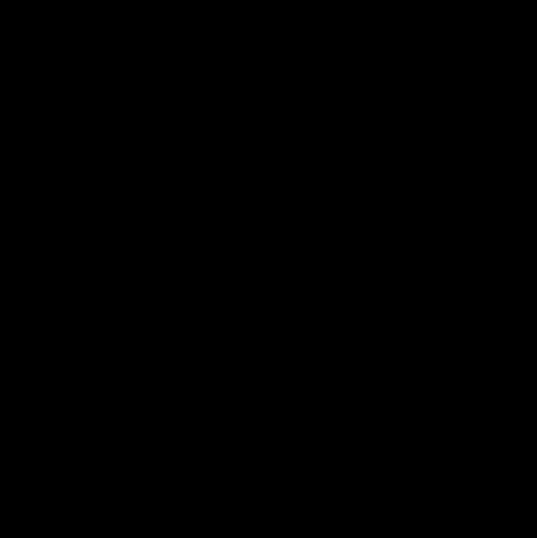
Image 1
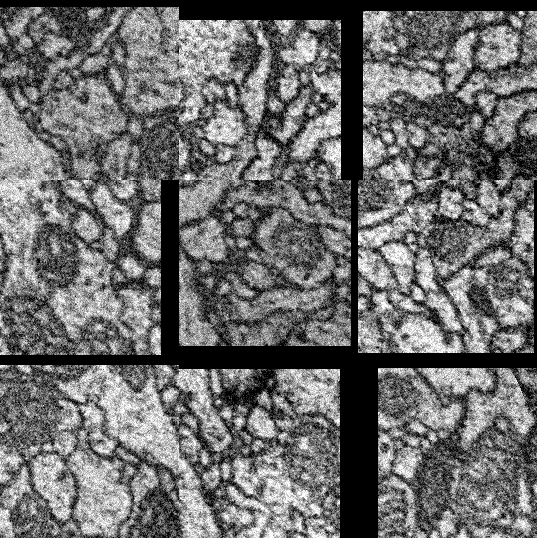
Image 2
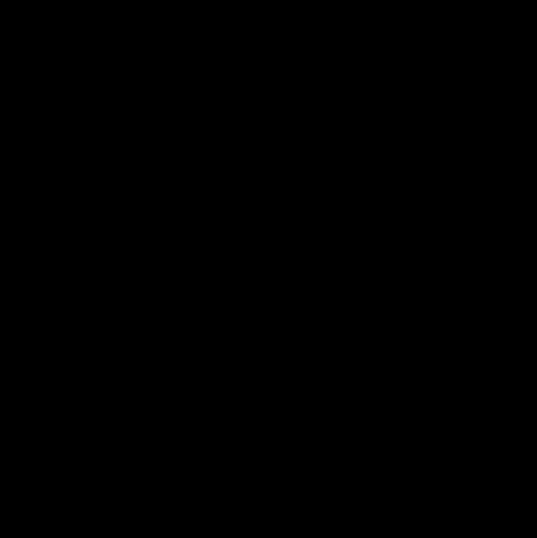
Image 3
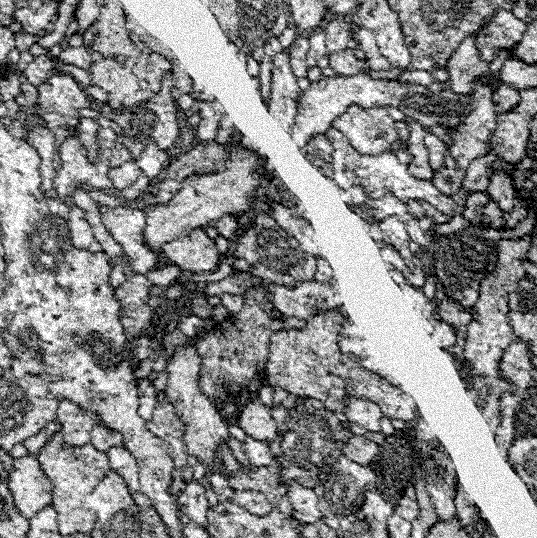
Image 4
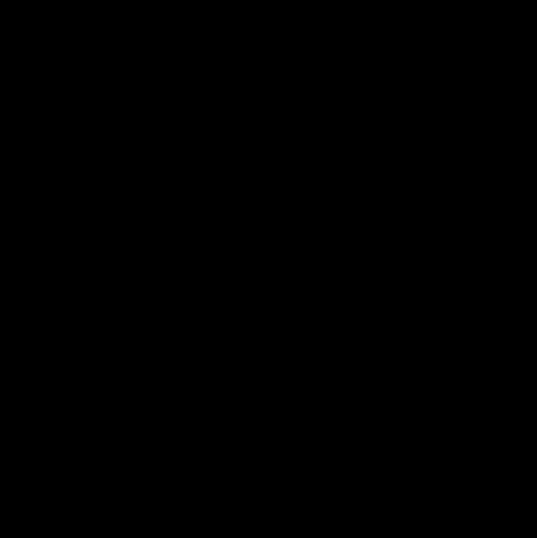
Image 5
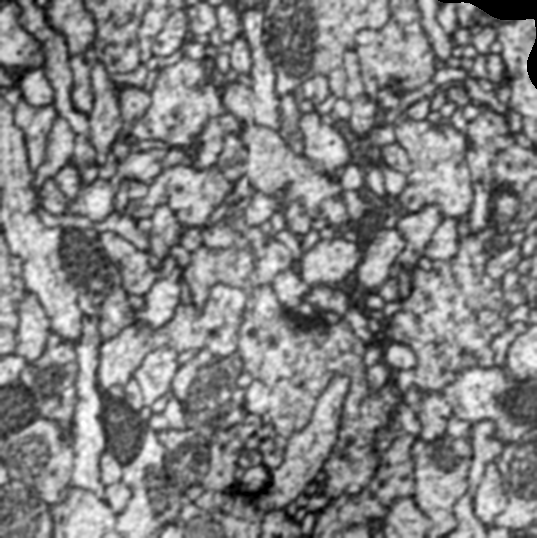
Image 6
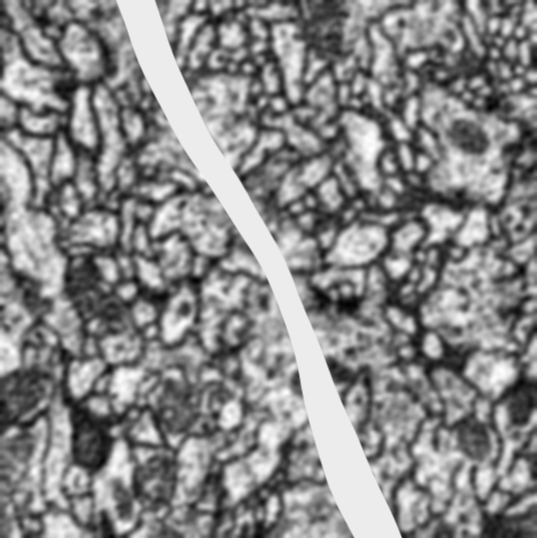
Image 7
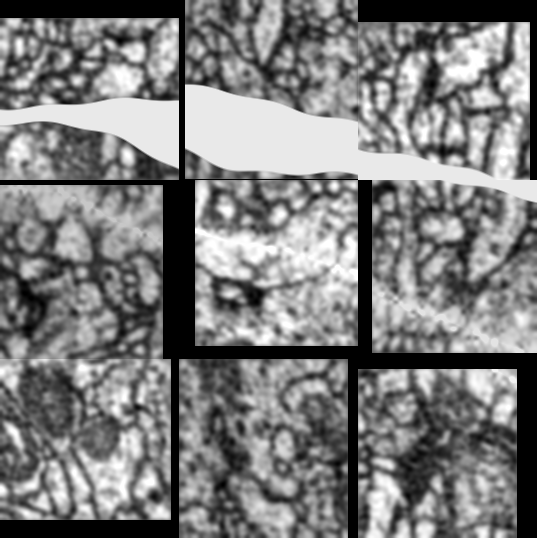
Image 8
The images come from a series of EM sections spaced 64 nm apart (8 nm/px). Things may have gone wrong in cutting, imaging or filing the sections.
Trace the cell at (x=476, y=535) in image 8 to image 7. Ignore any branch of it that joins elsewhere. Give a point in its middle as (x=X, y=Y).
(x=28, y=523)

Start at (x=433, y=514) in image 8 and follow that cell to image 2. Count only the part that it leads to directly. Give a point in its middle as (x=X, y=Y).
(x=446, y=525)

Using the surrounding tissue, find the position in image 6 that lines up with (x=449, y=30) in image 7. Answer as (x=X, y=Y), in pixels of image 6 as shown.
(x=422, y=46)

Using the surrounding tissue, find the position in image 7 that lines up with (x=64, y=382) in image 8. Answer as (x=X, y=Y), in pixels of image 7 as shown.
(x=505, y=384)

